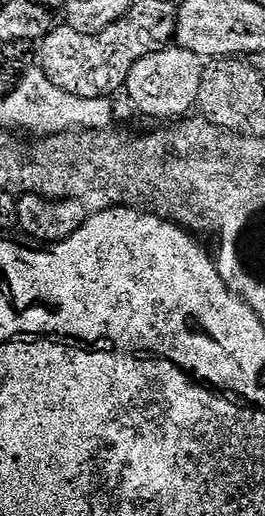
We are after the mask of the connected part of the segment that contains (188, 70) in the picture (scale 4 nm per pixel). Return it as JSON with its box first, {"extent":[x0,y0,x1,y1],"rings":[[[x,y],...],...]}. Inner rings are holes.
{"extent":[126,45,204,121],"rings":[[[169,45],[160,51],[142,57],[130,69],[126,92],[132,103],[144,115],[153,115],[156,121],[176,121],[187,116],[188,111],[197,106],[196,98],[200,88],[200,78],[204,72],[201,56],[190,53],[182,47]]]}

